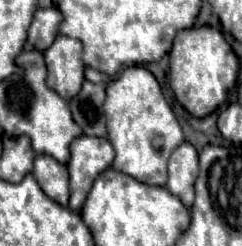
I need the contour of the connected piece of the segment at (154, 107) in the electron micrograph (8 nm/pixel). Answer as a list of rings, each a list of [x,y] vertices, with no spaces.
[[[142,66],[126,68],[120,78],[106,86],[104,110],[108,120],[108,140],[116,150],[112,166],[140,182],[164,186],[168,180],[168,158],[172,150],[184,142],[184,136],[152,72]]]

